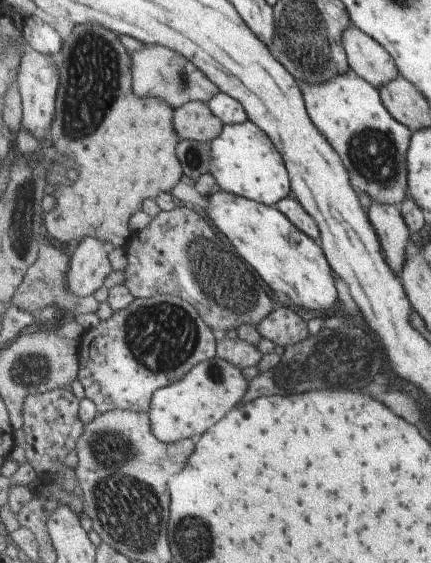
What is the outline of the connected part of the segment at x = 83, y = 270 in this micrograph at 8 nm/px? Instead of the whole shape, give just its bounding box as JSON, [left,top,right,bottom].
[67,236,112,296]

